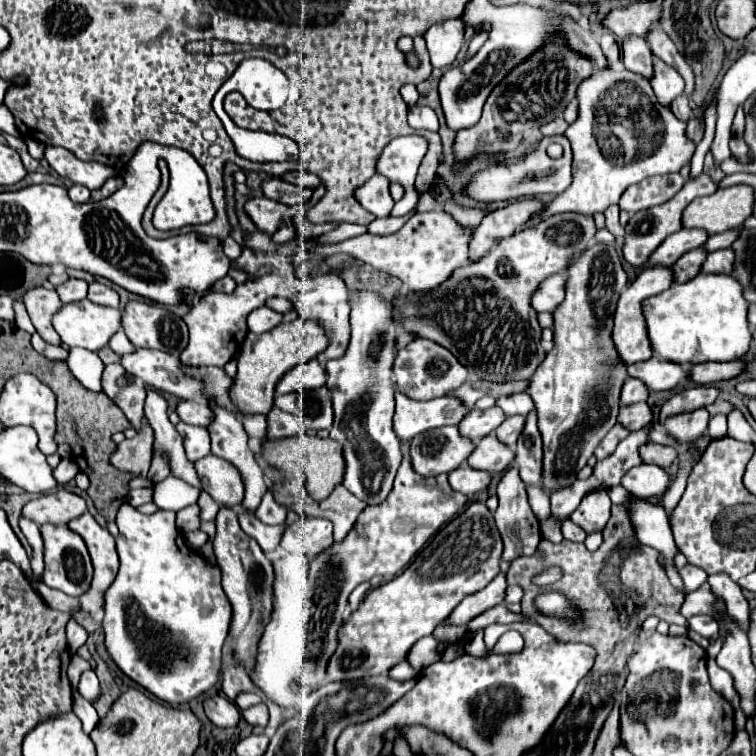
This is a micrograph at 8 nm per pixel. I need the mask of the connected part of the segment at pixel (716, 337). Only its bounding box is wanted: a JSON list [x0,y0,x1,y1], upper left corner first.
[642,272,752,362]

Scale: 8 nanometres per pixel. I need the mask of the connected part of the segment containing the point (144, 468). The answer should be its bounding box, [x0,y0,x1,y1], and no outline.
[110,422,152,478]

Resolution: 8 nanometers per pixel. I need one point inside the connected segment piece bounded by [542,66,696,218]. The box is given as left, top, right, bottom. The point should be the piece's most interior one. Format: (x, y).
(603, 167)

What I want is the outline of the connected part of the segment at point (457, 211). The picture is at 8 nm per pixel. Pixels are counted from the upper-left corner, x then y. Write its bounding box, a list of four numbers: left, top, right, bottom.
[444,200,486,230]

